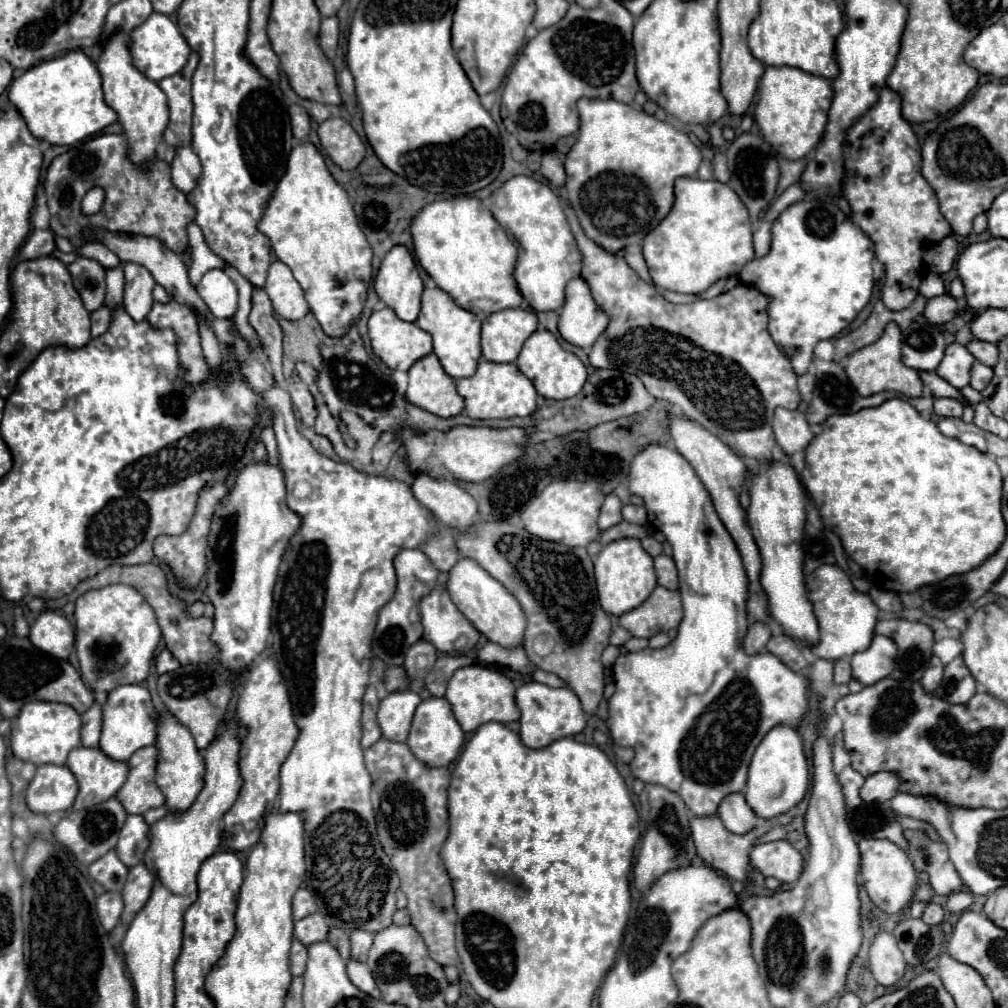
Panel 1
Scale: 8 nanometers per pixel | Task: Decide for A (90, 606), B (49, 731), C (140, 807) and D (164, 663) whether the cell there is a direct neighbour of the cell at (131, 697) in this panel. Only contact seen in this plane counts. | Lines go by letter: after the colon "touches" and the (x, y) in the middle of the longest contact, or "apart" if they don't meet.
A: touches (121, 685)
B: apart
C: touches (139, 748)
D: apart

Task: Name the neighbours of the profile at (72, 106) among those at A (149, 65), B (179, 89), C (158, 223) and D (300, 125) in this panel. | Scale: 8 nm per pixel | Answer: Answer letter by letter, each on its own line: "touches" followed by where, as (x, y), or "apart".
A: apart
B: apart
C: touches (85, 139)
D: apart

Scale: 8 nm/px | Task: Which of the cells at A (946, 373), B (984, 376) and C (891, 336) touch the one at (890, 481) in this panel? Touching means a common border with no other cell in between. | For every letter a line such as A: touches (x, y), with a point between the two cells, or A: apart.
A: apart
B: apart
C: touches (904, 397)

